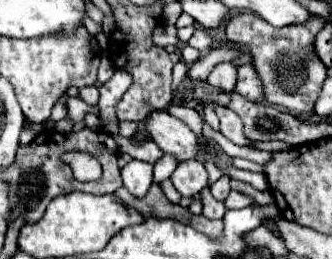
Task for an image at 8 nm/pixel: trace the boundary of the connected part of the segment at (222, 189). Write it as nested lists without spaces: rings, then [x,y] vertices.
[[[225,175],[211,185],[211,195],[213,195],[217,201],[225,201],[227,195],[229,195],[229,191],[231,191],[231,189],[229,189],[229,177],[225,177]]]

